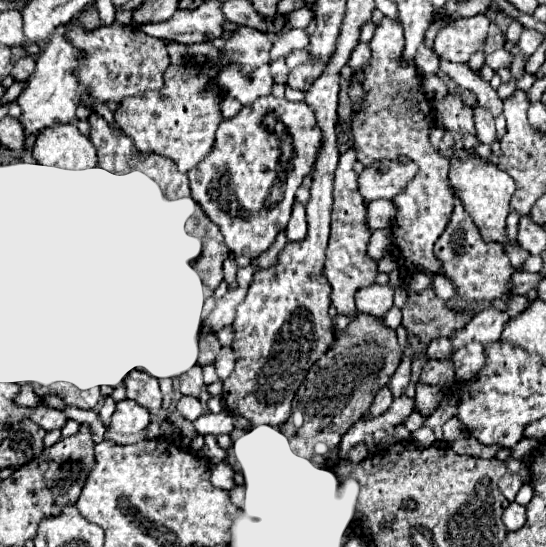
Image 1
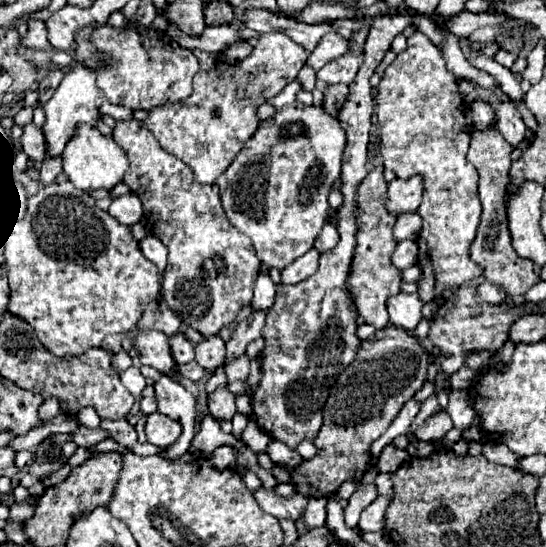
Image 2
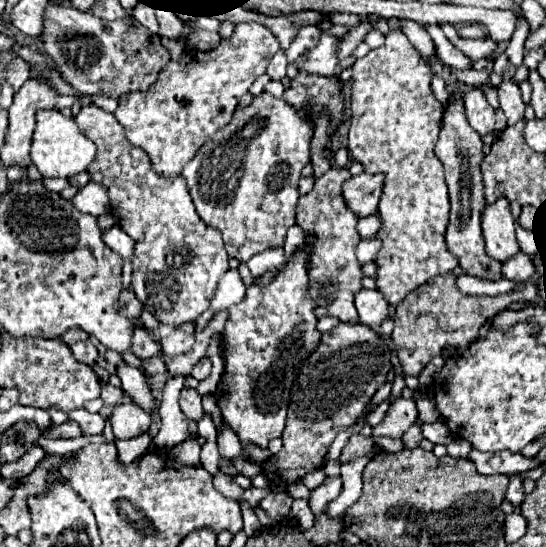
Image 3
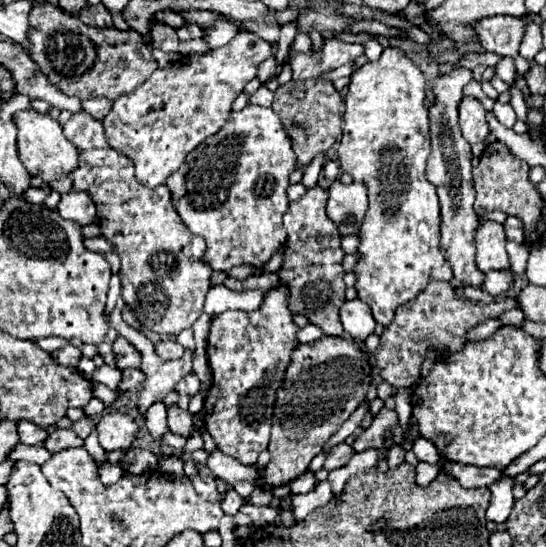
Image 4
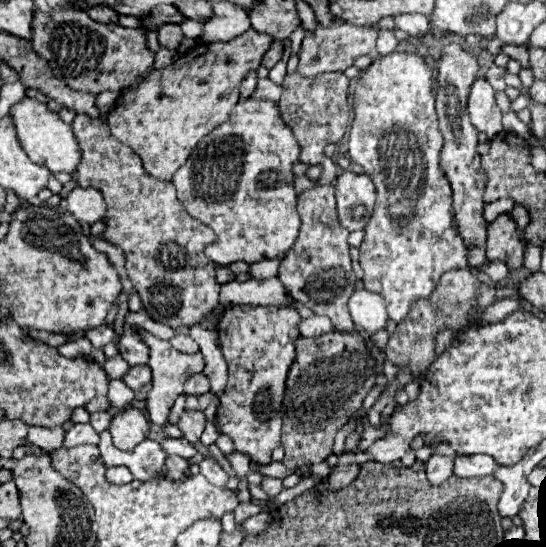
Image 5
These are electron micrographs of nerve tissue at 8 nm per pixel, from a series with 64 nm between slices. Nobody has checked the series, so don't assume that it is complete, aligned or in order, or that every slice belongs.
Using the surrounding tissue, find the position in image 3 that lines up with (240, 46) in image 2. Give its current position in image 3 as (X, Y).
(211, 37)

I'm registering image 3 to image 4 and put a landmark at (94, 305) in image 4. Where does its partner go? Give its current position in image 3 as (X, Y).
(106, 299)

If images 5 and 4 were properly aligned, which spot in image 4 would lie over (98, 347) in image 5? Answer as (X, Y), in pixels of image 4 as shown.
(86, 353)

